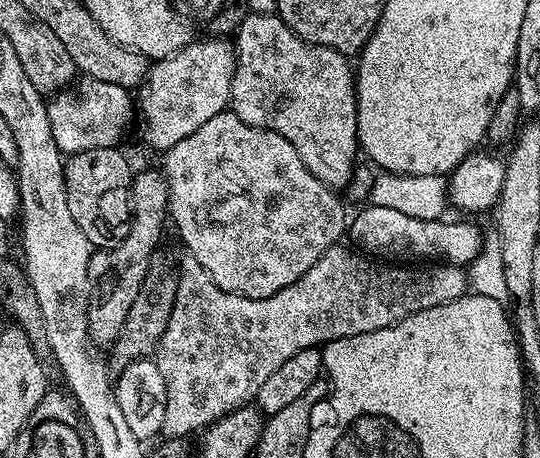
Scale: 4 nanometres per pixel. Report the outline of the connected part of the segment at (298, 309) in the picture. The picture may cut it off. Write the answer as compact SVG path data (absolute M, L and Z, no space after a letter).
M342 246L330 247L320 261L304 273L304 277L280 289L280 293L263 299L249 299L220 289L196 260L183 258L172 317L168 317L168 327L164 329L156 352L156 362L168 393L163 436L190 437L193 431L201 432L230 411L251 404L258 398L260 385L264 385L264 381L268 381L270 374L276 373L288 357L296 357L300 349L321 348L333 339L391 327L412 313L420 313L420 309L432 309L432 305L444 305L467 294L468 275L461 266L443 261L433 265L395 265L390 261L379 261L361 250L349 251Z

